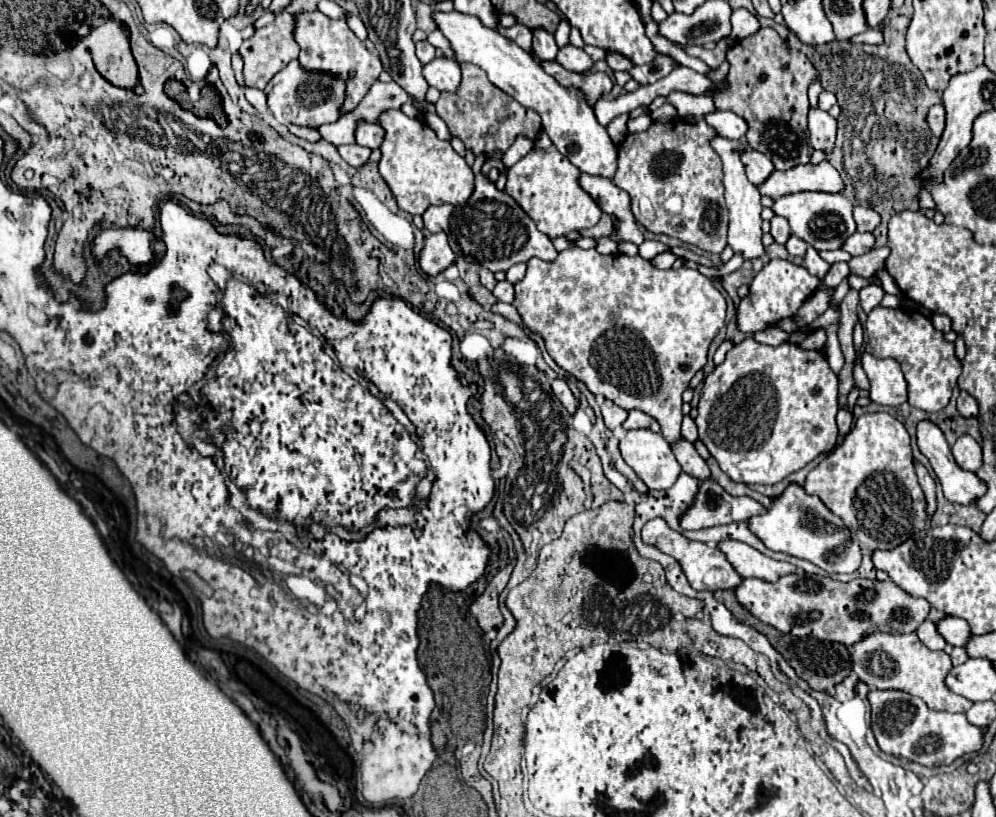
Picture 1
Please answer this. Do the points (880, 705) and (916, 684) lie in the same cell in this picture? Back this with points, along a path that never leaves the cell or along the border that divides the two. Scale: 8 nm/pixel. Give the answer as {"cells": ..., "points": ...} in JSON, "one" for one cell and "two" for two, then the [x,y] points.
{"cells":"two","points":[[871,690],[904,691],[912,696],[920,697],[925,701],[929,709],[966,714]]}

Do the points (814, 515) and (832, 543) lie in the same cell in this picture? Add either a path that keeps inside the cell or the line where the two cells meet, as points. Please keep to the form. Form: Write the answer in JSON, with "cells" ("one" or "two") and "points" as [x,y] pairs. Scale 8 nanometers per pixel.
{"cells":"one","points":[[822,529]]}

